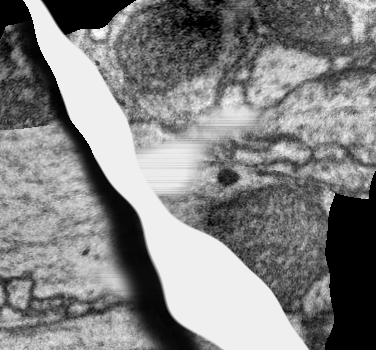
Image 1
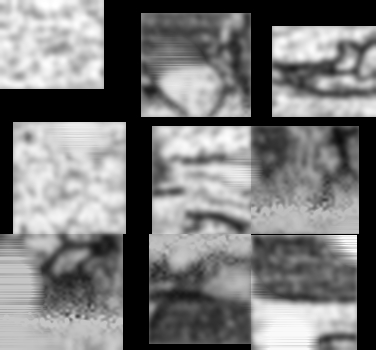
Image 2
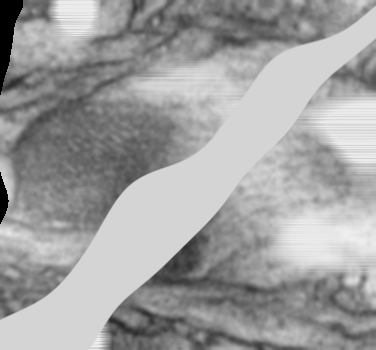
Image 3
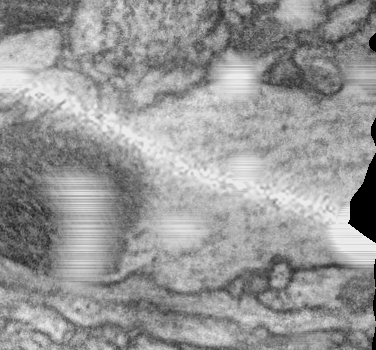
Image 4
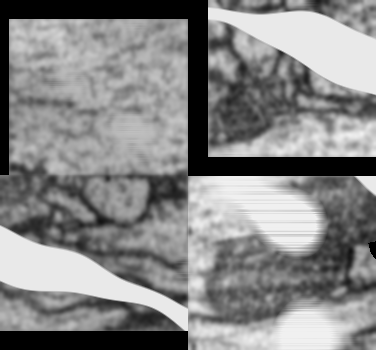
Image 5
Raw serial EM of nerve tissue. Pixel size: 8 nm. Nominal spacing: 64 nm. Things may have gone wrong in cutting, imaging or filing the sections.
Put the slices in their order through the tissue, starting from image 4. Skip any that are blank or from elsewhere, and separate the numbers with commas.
4, 3, 5, 2, 1

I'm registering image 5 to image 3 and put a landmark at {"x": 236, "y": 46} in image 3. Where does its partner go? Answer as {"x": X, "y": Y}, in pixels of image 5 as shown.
{"x": 357, "y": 118}

